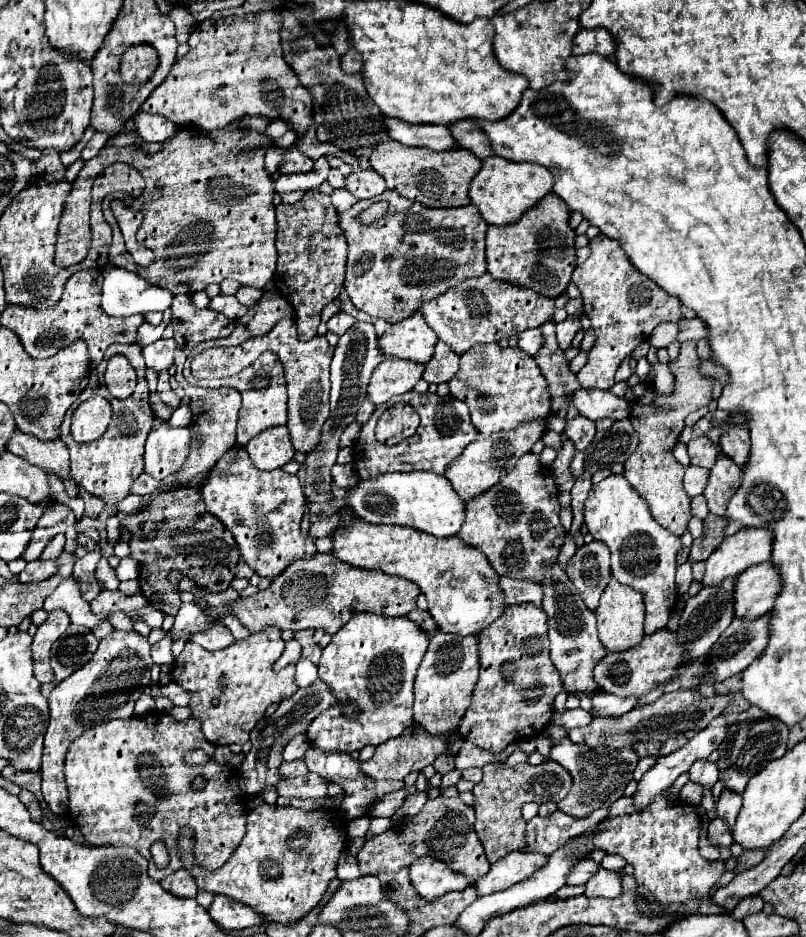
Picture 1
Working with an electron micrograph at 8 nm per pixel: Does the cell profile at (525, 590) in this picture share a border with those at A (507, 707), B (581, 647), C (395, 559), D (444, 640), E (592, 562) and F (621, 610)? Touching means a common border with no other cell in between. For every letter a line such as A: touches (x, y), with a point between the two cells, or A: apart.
A: touches (526, 603)
B: touches (543, 596)
C: touches (502, 591)
D: apart
E: apart
F: apart

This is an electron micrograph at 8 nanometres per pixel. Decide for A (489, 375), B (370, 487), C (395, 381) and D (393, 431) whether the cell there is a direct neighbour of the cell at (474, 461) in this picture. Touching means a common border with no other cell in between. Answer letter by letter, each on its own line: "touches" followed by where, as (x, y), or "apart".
A: touches (511, 429)
B: touches (454, 489)
C: apart
D: apart

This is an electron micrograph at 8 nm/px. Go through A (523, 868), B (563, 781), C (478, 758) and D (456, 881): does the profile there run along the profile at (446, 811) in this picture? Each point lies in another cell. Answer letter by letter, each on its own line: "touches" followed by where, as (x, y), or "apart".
A: touches (483, 875)
B: touches (473, 823)
C: apart
D: touches (439, 860)

